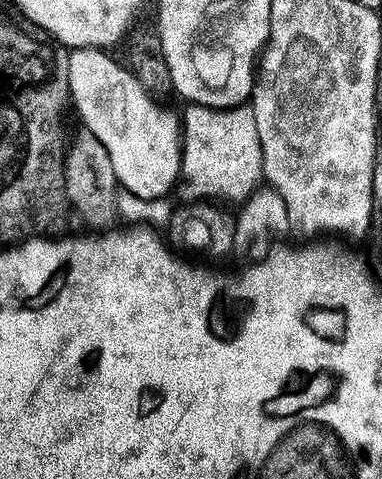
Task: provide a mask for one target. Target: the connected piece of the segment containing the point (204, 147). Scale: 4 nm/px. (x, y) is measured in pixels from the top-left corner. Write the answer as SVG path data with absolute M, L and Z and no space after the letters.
M187 102L183 107L177 195L186 203L203 199L244 202L259 188L264 174L261 139L251 104L216 109Z

